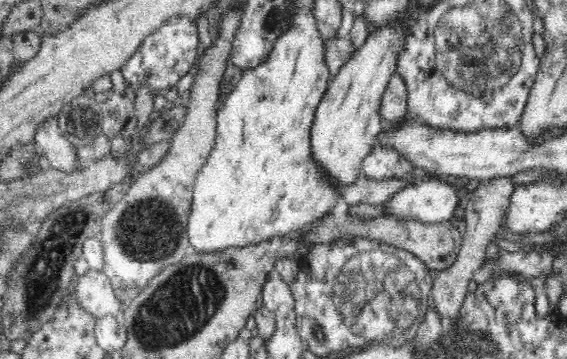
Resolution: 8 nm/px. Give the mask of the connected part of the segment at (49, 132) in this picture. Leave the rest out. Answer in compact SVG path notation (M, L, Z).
M48 115L36 127L33 139L42 150L47 165L61 171L71 171L78 165L75 148L60 130L58 116Z

